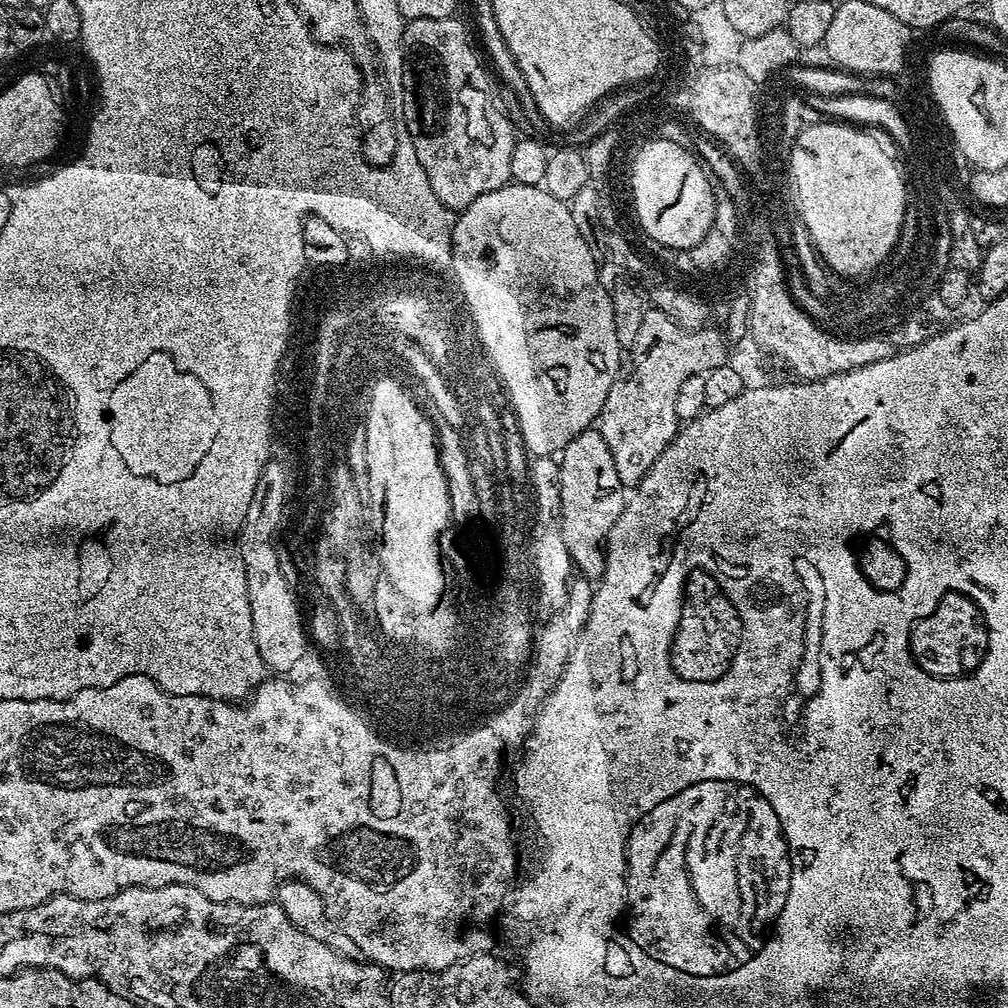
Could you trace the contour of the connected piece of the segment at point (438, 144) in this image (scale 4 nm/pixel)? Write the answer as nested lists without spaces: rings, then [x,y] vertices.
[[[456,16],[446,18],[418,18],[409,20],[404,26],[404,117],[406,126],[410,130],[410,138],[414,142],[414,150],[418,154],[418,162],[422,162],[422,170],[426,170],[426,178],[430,178],[430,190],[434,190],[434,198],[453,210],[463,210],[472,205],[482,194],[490,194],[494,190],[503,188],[511,181],[510,157],[514,155],[514,146],[518,139],[516,128],[507,116],[506,105],[501,100],[501,85],[494,75],[493,69],[486,63],[477,41],[474,39],[473,29],[467,28]]]

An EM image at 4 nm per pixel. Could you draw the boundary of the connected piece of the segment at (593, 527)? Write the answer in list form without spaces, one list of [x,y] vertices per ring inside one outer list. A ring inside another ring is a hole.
[[[590,427],[578,434],[559,453],[560,466],[560,518],[558,525],[565,540],[566,550],[572,559],[572,567],[579,575],[599,578],[604,575],[605,544],[608,531],[622,514],[626,503],[626,488],[620,483],[614,470],[614,460],[606,440],[595,428]]]

